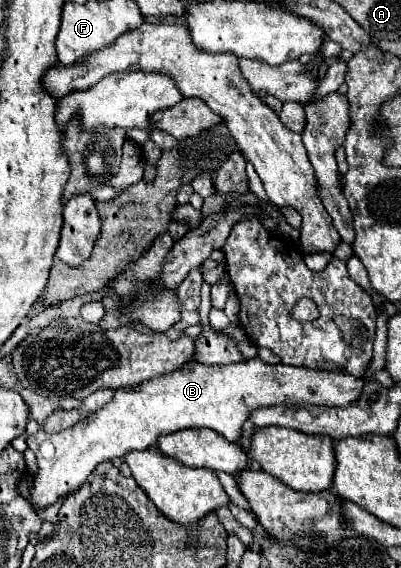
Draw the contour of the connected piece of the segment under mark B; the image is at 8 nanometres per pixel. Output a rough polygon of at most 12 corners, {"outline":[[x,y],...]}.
{"outline":[[197,365],[117,389],[61,433],[27,435],[27,501],[53,505],[103,461],[209,427],[239,441],[251,411],[347,407],[343,371]]}

